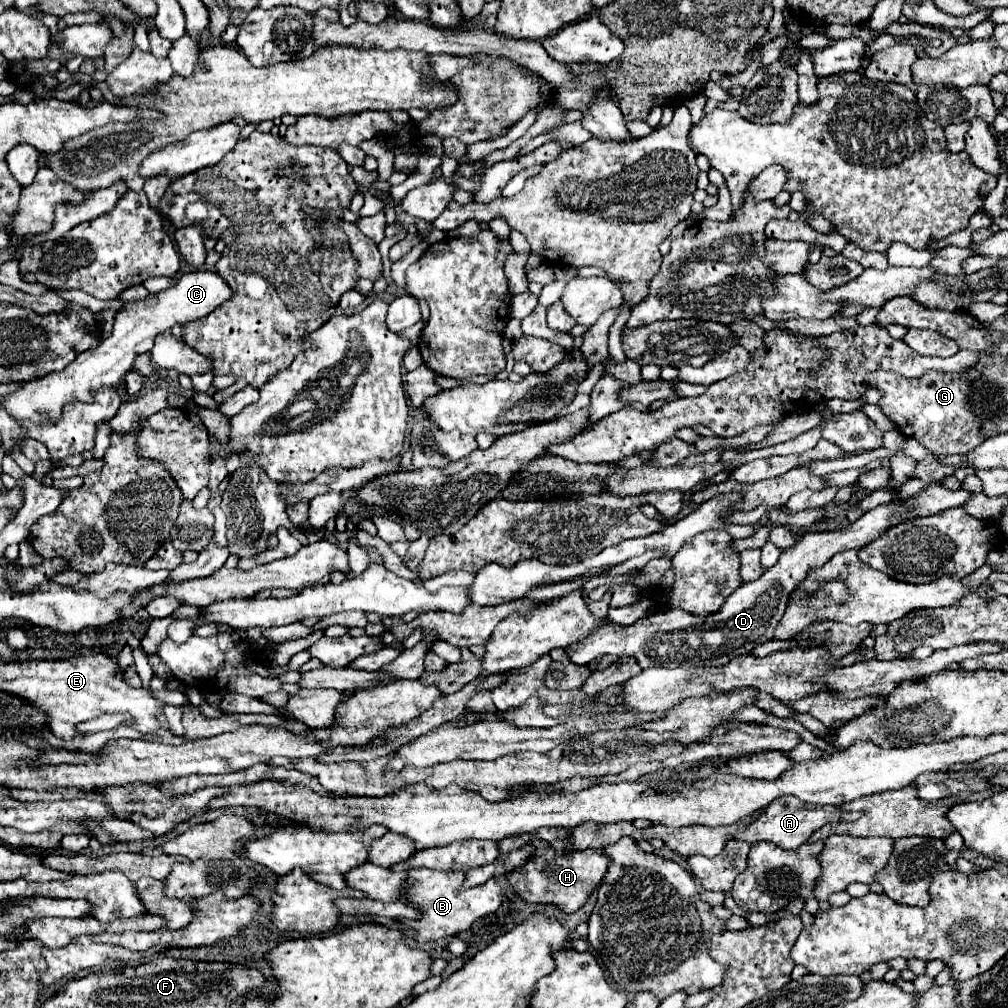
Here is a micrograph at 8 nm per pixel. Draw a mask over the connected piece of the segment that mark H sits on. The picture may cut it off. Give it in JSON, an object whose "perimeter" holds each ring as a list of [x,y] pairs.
{"perimeter":[[[533,841],[531,843],[535,847],[535,851],[531,853],[531,857],[527,859],[527,863],[515,871],[509,873],[509,883],[515,891],[515,895],[519,895],[521,899],[529,901],[529,903],[539,903],[539,905],[555,905],[559,907],[563,913],[575,913],[577,909],[581,909],[589,895],[593,893],[591,887],[597,889],[597,885],[601,883],[603,875],[607,873],[607,867],[611,863],[611,859],[599,851],[601,855],[593,855],[589,853],[589,857],[585,857],[585,851],[555,851],[553,847],[547,847],[547,843],[543,841]]]}

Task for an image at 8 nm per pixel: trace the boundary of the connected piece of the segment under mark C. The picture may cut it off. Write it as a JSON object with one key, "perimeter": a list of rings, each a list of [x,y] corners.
{"perimeter":[[[193,271],[185,273],[173,287],[149,293],[145,299],[125,303],[121,311],[115,315],[113,333],[95,349],[83,351],[77,355],[73,363],[69,363],[63,371],[49,373],[45,377],[39,377],[35,381],[25,383],[19,391],[5,397],[5,411],[19,421],[39,421],[41,413],[45,413],[51,421],[59,419],[63,407],[71,399],[79,401],[91,401],[91,391],[109,385],[117,387],[123,381],[123,375],[131,371],[131,365],[139,353],[149,353],[153,347],[153,341],[159,333],[173,329],[175,325],[185,325],[189,321],[203,319],[209,315],[215,307],[225,303],[231,297],[231,289],[215,271]]]}

